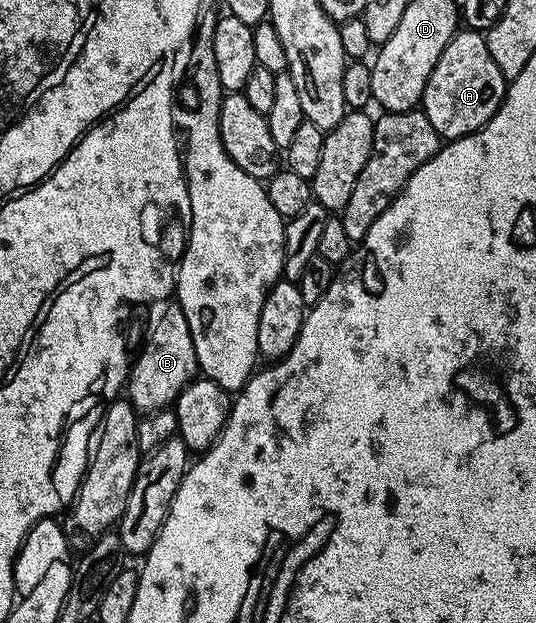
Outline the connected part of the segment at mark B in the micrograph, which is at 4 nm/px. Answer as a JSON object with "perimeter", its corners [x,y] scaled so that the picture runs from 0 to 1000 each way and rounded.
{"perimeter":[[[291,478],[280,483],[274,501],[274,526],[265,547],[267,567],[246,576],[233,612],[233,636],[252,653],[254,663],[272,665],[302,655],[317,655],[345,620],[366,608],[371,597],[368,568],[360,555],[360,536],[353,536],[353,517],[338,498],[332,480]]]}

